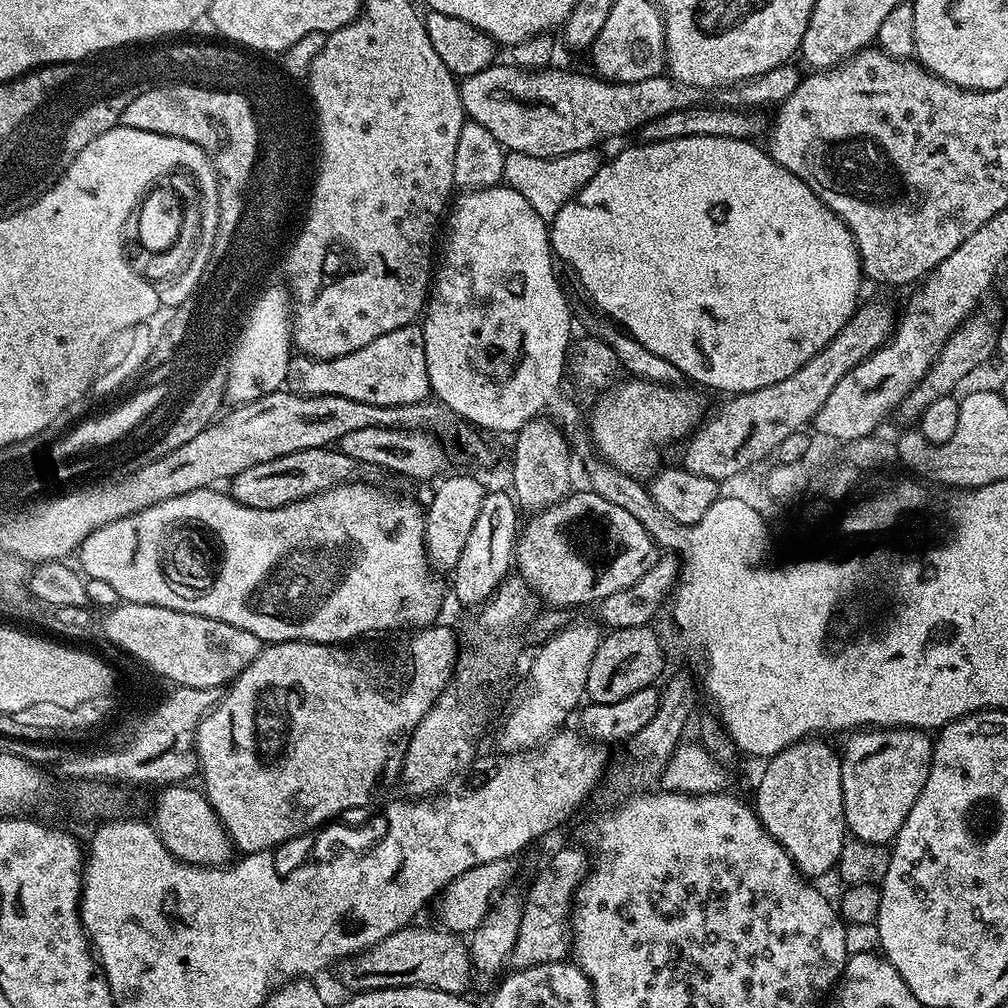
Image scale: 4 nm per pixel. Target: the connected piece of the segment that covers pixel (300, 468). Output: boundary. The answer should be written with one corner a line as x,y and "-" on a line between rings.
335,447
298,450
294,454
279,456
270,462
262,462
258,466
250,466
242,470
242,474
233,476
230,481
232,487
230,495
242,506
250,506
258,510
274,510
351,481
356,471
358,471
356,461
342,454

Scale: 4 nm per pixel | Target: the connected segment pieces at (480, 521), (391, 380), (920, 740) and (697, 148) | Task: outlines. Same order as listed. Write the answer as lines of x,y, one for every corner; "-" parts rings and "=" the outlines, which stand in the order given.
505,490
505,492
492,492
489,491
484,497
482,502
482,510
478,510
478,519
474,522
474,527
470,529
470,535
466,537
466,546
462,546
462,554
458,558
455,568
452,569
450,573
450,579
452,579
452,588
450,584
450,592
456,595
456,600
460,604
473,604
473,606
479,606
485,604
486,601
490,599
496,592
496,587
502,583
503,580
507,580
510,573
514,568
514,553
516,551
516,537
518,535
518,520
516,524
516,512
518,513
518,505
514,499
513,493
511,491
=
413,322
398,330
390,330
390,334
382,334
382,338
374,338
370,346
362,346
362,350
354,350
354,354
346,354
333,360
315,360
313,356
293,355
288,364
287,387
299,396
337,396
338,398
354,398
354,402
370,402
374,406
406,406
414,402
429,399
432,387
430,374
426,374
426,346
424,345
424,329
=
870,728
853,731
845,740
848,741
842,747
840,765
844,823
847,831
862,842
891,845
898,830
902,830
902,822
906,822
910,810
914,810
914,802
918,802
922,786
926,786
926,778
932,765
933,737
919,728
=
687,136
673,140
659,140
653,144
637,143
637,148
624,148
613,160
601,163
598,174
582,186
582,190
556,216
550,220
550,239
555,259
561,265
569,264
576,271
582,287
588,296
601,308
603,315
615,321
629,335
647,350
666,358
681,371
693,385
701,389
713,388
724,394
739,394
762,390
790,378
798,366
806,366
822,346
846,326
856,312
860,296
862,269
860,255
850,230
826,205
802,178
790,174
759,143
749,140
735,140
721,136

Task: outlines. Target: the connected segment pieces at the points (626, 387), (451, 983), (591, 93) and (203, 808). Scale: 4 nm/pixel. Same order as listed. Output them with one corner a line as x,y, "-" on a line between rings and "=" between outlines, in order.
624,379
597,395
601,396
592,408
592,417
589,420
587,417
586,432
588,428
593,446
600,451
597,453
613,467
633,478
648,478
661,467
660,451
667,444
679,445
700,427
706,416
705,393
692,386
672,387
654,381
=
409,926
382,938
373,948
339,961
340,980
348,990
373,988
437,988
443,992
467,993
472,984
474,967
470,948
459,935
439,926
=
494,62
486,70
478,70
478,74
470,74
459,81
464,115
480,126
486,126
486,130
490,130
490,134
494,134
494,138
498,138
508,152
530,154
534,158
554,158
562,154
574,154
574,150
596,148
603,140
620,136
623,132
633,133
662,114
701,103
701,89
680,84
668,74
646,78
642,82
613,84
611,80
592,74
587,76
584,72
563,72
557,66
529,70
517,68
511,62
500,63
=
187,783
167,785
156,800
154,827
162,838
166,850
187,864
224,866
233,859
234,849
228,831
222,826
218,814
210,806
207,796
199,787
188,788

